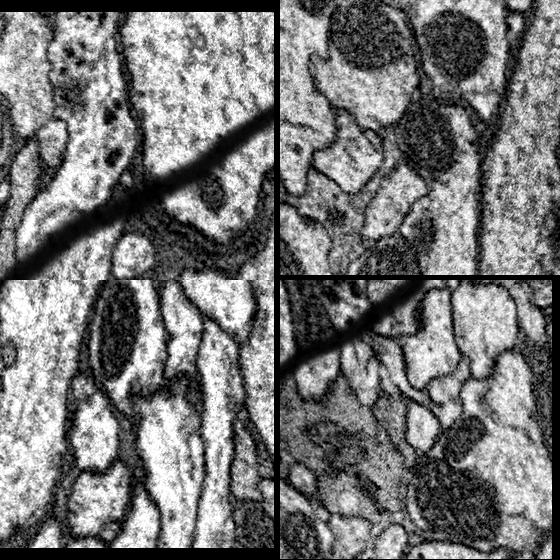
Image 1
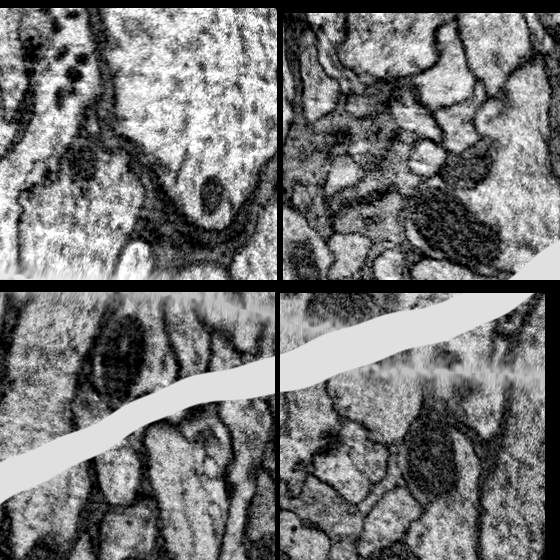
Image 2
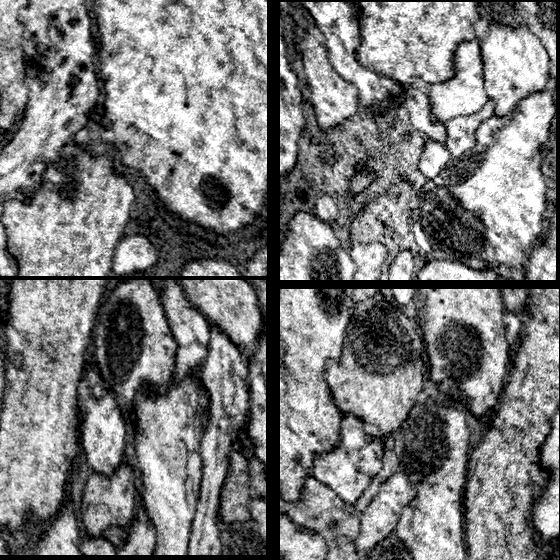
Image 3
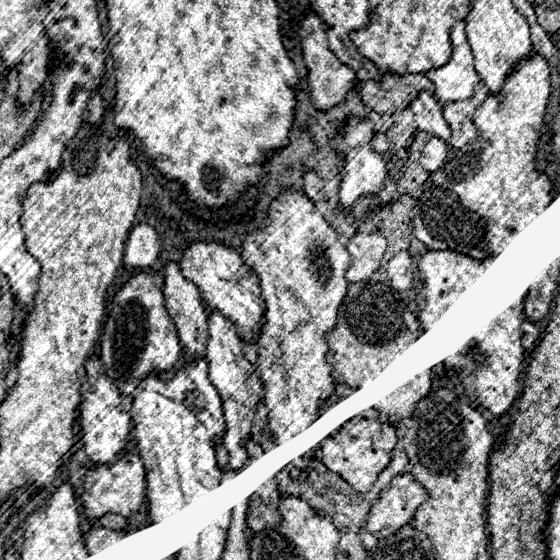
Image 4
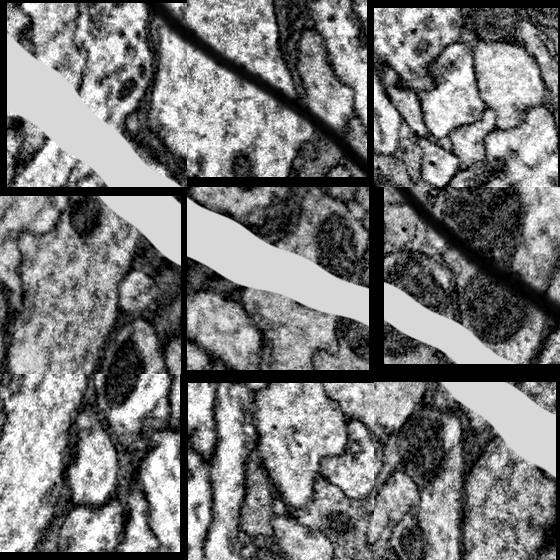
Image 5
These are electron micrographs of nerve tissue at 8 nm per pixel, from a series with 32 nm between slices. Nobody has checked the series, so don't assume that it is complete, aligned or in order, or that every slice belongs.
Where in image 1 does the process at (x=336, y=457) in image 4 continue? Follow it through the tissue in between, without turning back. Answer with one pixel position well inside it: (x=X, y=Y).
(x=357, y=153)

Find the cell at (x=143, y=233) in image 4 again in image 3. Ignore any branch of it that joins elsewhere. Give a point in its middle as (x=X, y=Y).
(x=136, y=253)

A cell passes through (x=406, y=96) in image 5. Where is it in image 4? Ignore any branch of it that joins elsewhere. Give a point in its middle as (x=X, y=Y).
(x=428, y=116)

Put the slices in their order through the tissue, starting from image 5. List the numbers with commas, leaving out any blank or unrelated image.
5, 1, 3, 2, 4

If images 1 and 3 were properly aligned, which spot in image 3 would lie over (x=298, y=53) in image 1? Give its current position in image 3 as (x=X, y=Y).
(x=312, y=359)

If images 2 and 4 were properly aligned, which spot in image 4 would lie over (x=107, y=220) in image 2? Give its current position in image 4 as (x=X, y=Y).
(x=108, y=213)

